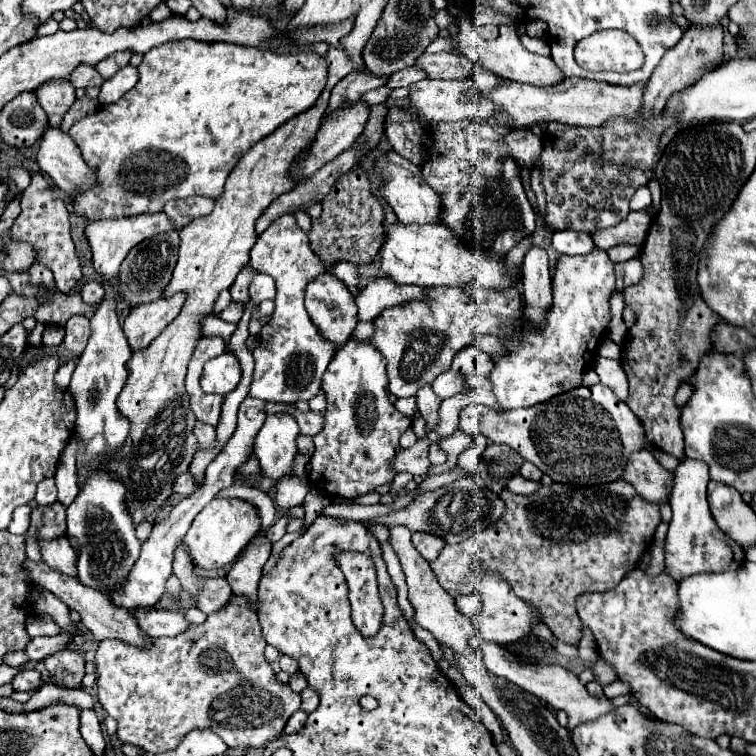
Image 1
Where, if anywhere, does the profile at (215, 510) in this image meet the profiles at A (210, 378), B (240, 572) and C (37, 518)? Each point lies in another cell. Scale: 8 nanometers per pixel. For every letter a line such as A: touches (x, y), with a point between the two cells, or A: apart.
A: apart
B: touches (244, 547)
C: apart

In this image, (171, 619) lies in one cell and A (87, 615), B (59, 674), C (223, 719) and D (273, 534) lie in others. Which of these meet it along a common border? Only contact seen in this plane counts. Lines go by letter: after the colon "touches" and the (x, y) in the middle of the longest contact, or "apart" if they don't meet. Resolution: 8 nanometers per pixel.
A: touches (141, 627)
B: apart
C: touches (174, 635)
D: apart

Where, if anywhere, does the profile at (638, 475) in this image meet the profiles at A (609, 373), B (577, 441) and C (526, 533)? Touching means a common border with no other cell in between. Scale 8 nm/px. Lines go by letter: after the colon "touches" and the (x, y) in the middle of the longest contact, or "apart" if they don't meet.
A: apart
B: touches (629, 456)
C: touches (638, 492)

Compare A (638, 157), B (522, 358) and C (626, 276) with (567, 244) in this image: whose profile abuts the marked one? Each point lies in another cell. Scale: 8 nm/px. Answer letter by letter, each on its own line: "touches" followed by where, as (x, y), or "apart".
A: touches (573, 230)
B: touches (578, 254)
C: apart

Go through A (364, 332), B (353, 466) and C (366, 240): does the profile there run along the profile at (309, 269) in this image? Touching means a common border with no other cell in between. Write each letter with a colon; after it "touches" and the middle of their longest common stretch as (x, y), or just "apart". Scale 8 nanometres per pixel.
A: apart
B: touches (325, 369)
C: touches (314, 253)

